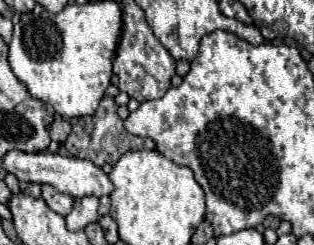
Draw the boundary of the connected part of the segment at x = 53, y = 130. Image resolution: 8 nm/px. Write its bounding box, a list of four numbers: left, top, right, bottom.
[50,115,70,143]

